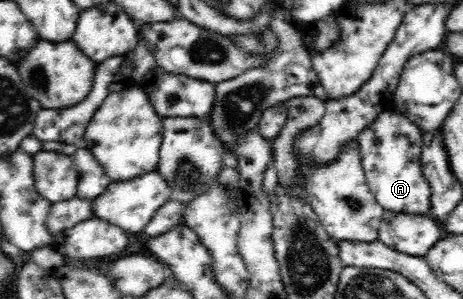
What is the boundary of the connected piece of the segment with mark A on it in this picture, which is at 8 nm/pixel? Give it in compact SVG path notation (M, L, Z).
M391 106L358 134L359 150L370 192L385 211L431 216L431 187L421 171L421 129Z

